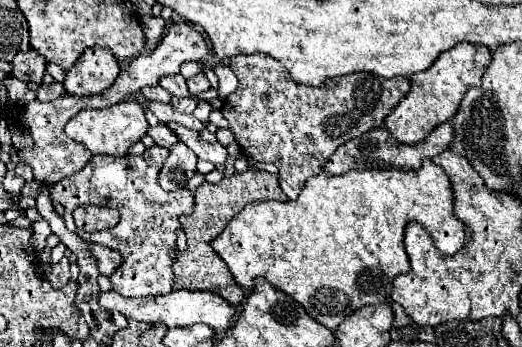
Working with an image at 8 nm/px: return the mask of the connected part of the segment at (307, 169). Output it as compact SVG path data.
M265 55L231 57L231 69L239 79L239 87L225 99L221 113L229 121L229 129L235 133L235 141L245 157L251 157L255 161L269 161L279 167L279 185L289 199L297 199L307 179L323 171L325 161L333 155L333 151L339 145L375 127L381 127L391 109L395 109L395 105L409 93L407 77L385 79L373 77L369 73L351 73L349 77L339 77L319 87L303 85L293 81L293 77L287 73L281 61Z

